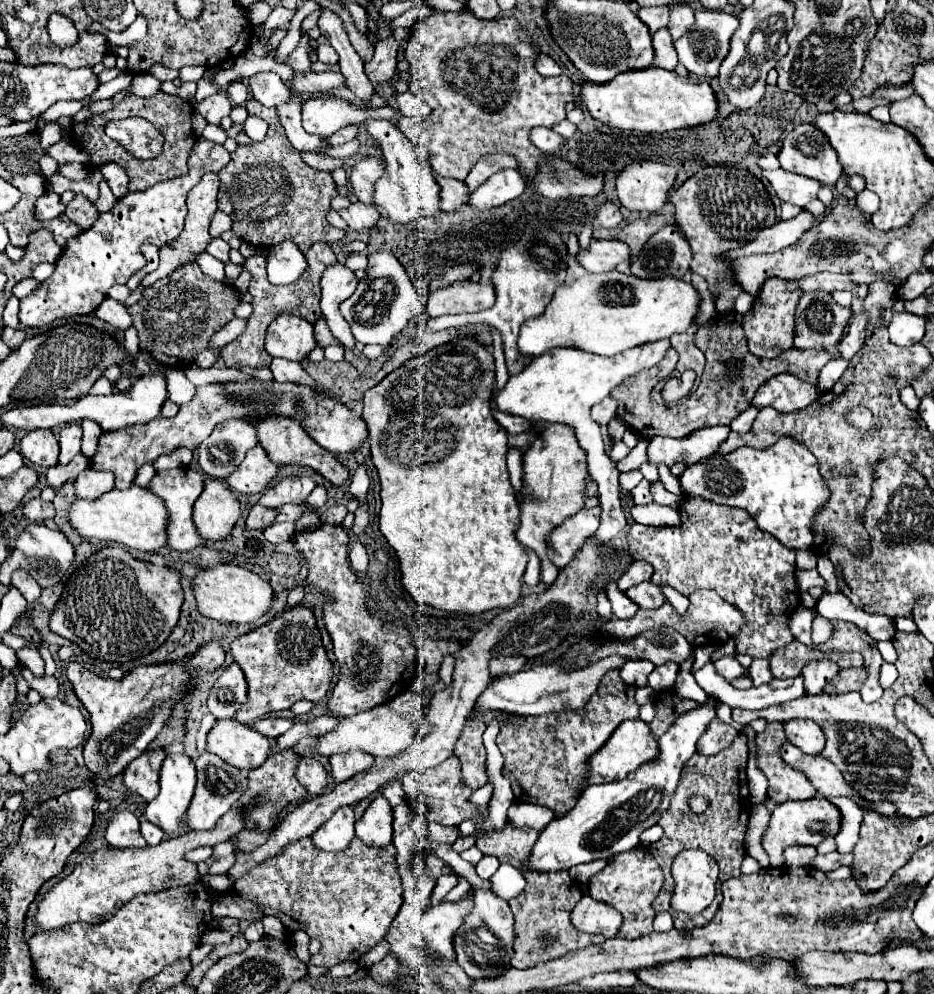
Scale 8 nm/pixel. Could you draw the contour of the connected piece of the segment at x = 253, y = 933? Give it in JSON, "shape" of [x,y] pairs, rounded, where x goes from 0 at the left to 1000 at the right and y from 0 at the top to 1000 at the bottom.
{"shape":[[[274,927],[274,929],[270,929],[261,939],[261,945],[266,947],[266,949],[270,949],[270,947],[278,947],[281,943],[283,943],[283,935],[281,935],[281,927]]]}

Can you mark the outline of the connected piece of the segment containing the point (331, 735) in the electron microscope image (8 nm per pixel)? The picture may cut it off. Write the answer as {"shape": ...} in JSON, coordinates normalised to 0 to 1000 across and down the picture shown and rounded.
{"shape":[[[407,709],[407,711],[400,711],[398,715],[390,715],[385,719],[364,723],[364,727],[355,735],[351,735],[340,743],[340,749],[336,752],[336,756],[347,762],[355,762],[360,758],[377,758],[377,756],[390,756],[390,758],[396,758],[398,762],[420,762],[433,756],[433,752],[441,747],[448,733],[450,737],[458,737],[460,735],[458,725],[452,723],[450,731],[443,731],[439,725],[418,715],[415,709]]]}

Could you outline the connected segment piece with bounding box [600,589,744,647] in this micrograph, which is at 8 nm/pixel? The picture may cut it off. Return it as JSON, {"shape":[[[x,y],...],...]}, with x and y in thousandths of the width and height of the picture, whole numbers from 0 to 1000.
{"shape":[[[754,593],[754,595],[743,595],[739,599],[739,611],[732,619],[724,617],[717,607],[711,607],[709,611],[698,613],[698,615],[683,613],[683,617],[679,621],[668,623],[668,625],[655,623],[647,631],[642,631],[642,637],[653,639],[653,641],[664,641],[664,643],[675,643],[677,639],[683,639],[685,635],[692,635],[698,631],[719,631],[719,633],[728,635],[730,639],[737,639],[737,647],[741,647],[743,651],[749,651],[749,649],[764,649],[769,645],[777,647],[792,633],[792,627],[797,627],[797,619],[792,619],[792,615],[788,615],[788,611],[777,607],[764,595]]]}

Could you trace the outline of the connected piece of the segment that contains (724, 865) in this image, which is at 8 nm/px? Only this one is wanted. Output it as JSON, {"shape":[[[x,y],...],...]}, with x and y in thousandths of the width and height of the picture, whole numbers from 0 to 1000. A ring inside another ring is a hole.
{"shape":[[[790,737],[790,741],[782,747],[779,754],[771,756],[769,760],[741,760],[741,764],[737,764],[737,768],[732,768],[730,778],[728,778],[728,786],[724,796],[719,798],[717,804],[717,812],[707,820],[704,830],[711,834],[711,840],[698,848],[694,854],[700,860],[700,864],[704,866],[704,870],[709,872],[709,876],[713,878],[713,886],[711,892],[707,896],[707,900],[700,904],[698,914],[702,919],[713,916],[719,921],[722,925],[722,933],[724,935],[743,935],[743,933],[752,933],[754,929],[758,929],[767,916],[769,916],[769,908],[773,904],[771,900],[771,890],[777,884],[790,882],[792,880],[792,870],[794,864],[799,860],[794,844],[799,838],[799,830],[801,830],[801,816],[803,814],[803,804],[801,804],[801,784],[799,784],[799,766],[801,766],[801,745],[799,739]],[[741,800],[754,800],[760,806],[760,812],[754,820],[741,820],[739,812],[737,812],[737,804]],[[730,854],[749,854],[756,856],[758,860],[762,860],[771,872],[771,884],[769,884],[769,900],[767,904],[760,908],[760,912],[749,919],[749,921],[732,921],[732,919],[724,919],[715,912],[715,904],[719,900],[719,880],[717,880],[717,870],[719,864],[730,856]]]}

